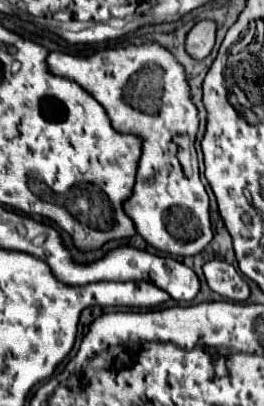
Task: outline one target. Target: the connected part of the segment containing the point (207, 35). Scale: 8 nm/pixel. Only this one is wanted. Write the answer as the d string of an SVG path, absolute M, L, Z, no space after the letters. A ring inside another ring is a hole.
M201 20L189 30L187 40L185 40L185 48L191 54L191 58L201 60L211 52L213 44L215 44L215 32L217 32L215 20Z

